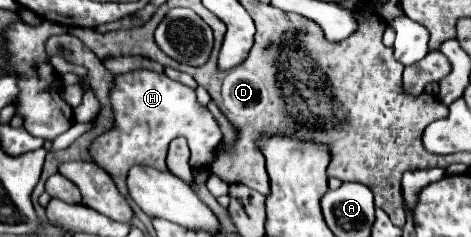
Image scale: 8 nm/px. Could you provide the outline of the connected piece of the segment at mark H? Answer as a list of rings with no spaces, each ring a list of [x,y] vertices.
[[[149,70],[119,74],[111,90],[111,106],[115,128],[95,140],[95,144],[91,146],[91,154],[95,162],[101,164],[113,176],[123,196],[127,196],[125,176],[133,164],[145,164],[151,168],[167,170],[167,146],[177,136],[187,138],[191,148],[189,164],[193,168],[209,168],[217,158],[217,146],[223,142],[223,136],[211,112],[197,104],[195,90],[175,80],[169,80],[165,74],[155,74]]]

